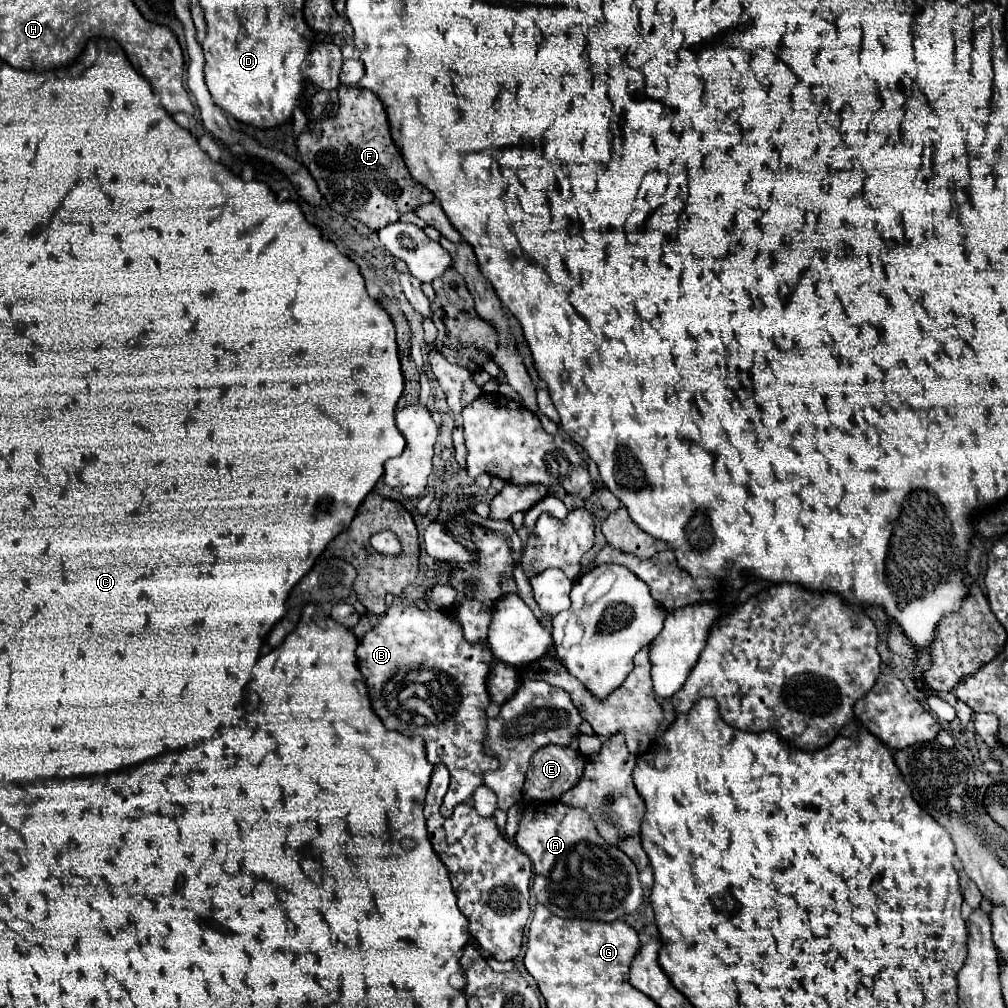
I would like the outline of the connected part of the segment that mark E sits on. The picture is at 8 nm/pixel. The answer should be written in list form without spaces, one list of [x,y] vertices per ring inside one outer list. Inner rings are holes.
[[[547,745],[533,753],[531,769],[523,787],[525,801],[559,801],[583,775],[581,753],[563,745]]]

